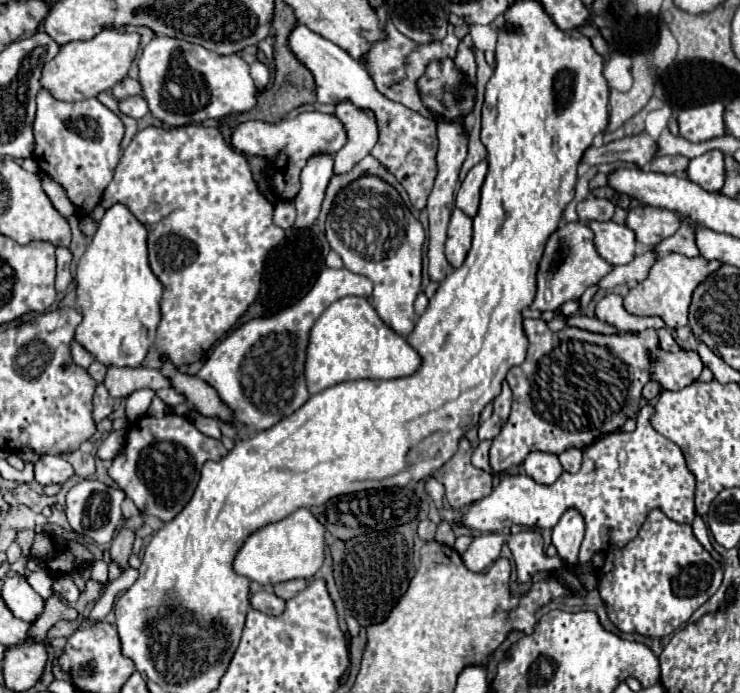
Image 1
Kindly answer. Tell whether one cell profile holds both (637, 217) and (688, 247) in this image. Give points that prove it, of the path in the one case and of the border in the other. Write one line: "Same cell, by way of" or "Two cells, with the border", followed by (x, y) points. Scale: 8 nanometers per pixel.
Two cells, with the border (653, 247), (657, 246), (662, 240), (664, 240), (664, 238), (669, 238), (670, 236), (673, 236), (680, 229), (683, 219)

